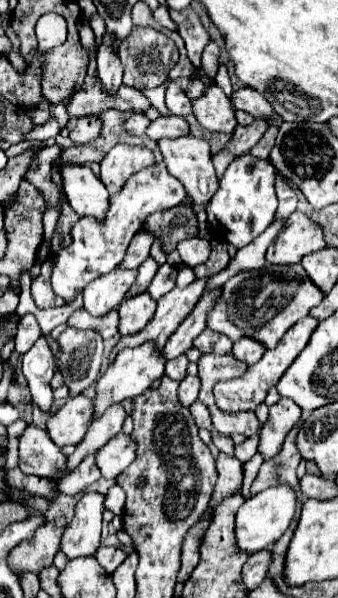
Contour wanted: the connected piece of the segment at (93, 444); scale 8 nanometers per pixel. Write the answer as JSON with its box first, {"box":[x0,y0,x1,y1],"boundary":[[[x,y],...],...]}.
{"box":[68,405,126,467],"boundary":[[[112,405],[112,407],[108,407],[108,411],[102,417],[94,419],[84,443],[78,445],[76,453],[68,455],[68,467],[76,467],[88,453],[98,451],[100,447],[104,447],[104,443],[108,443],[114,435],[118,435],[122,431],[124,415],[126,413],[120,405]]]}

